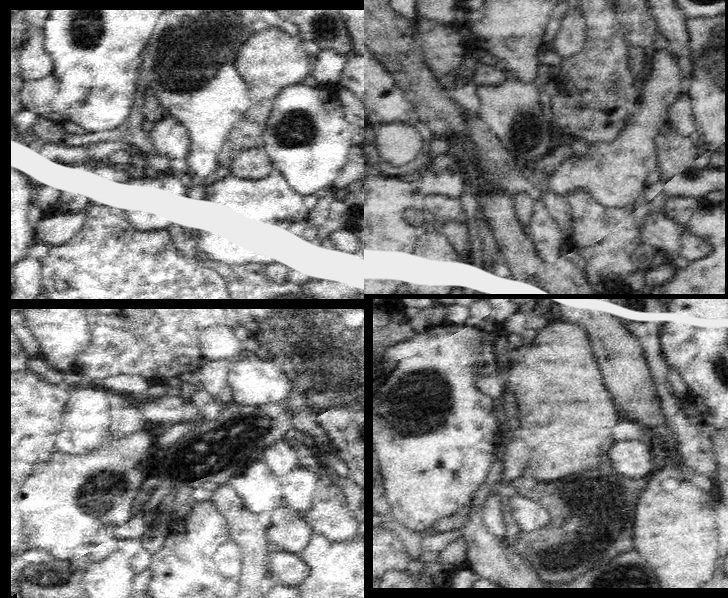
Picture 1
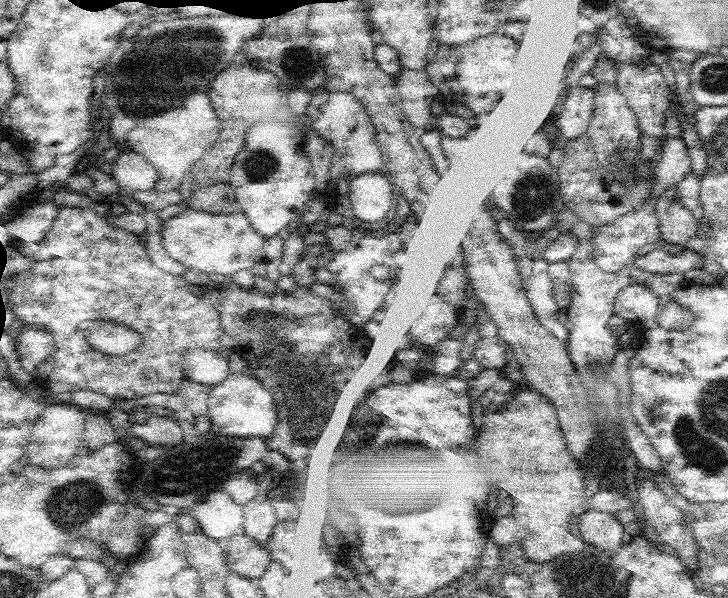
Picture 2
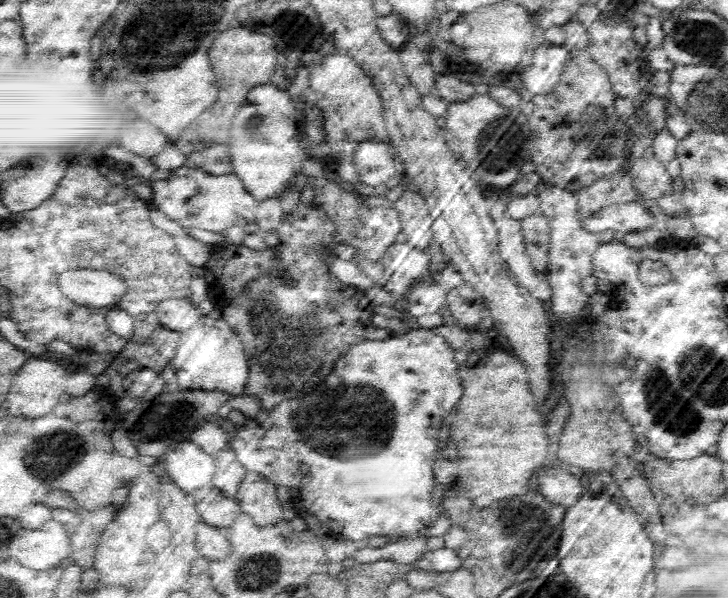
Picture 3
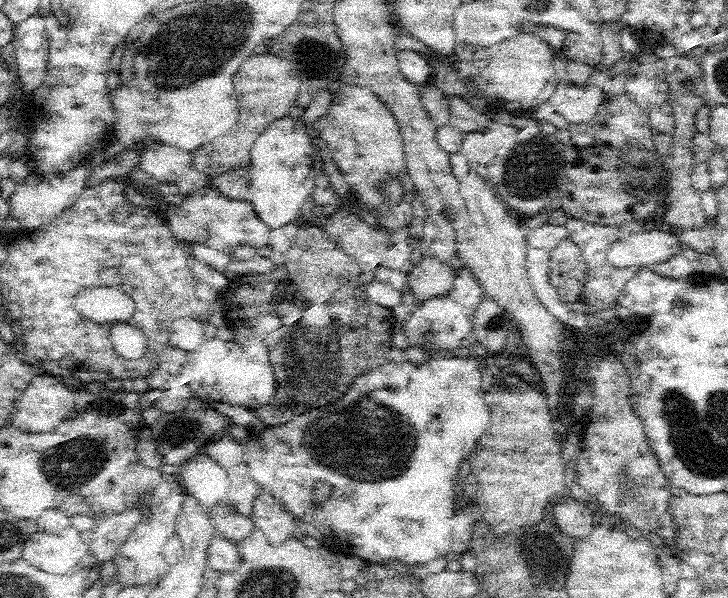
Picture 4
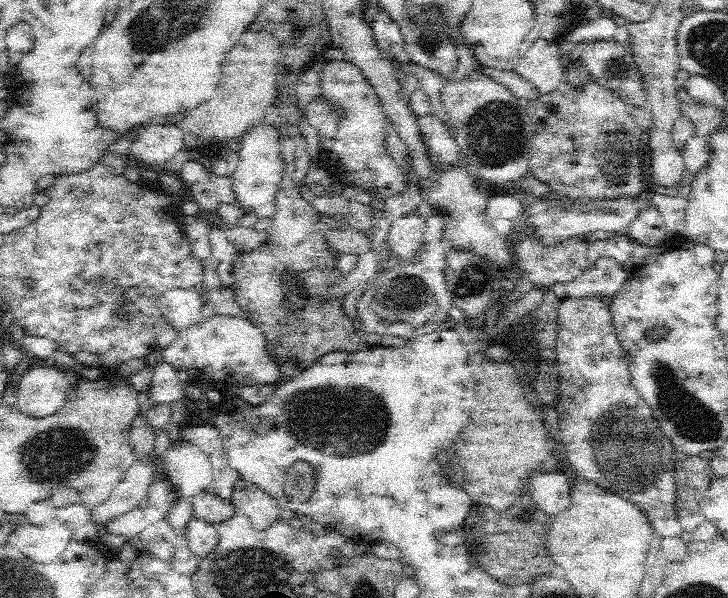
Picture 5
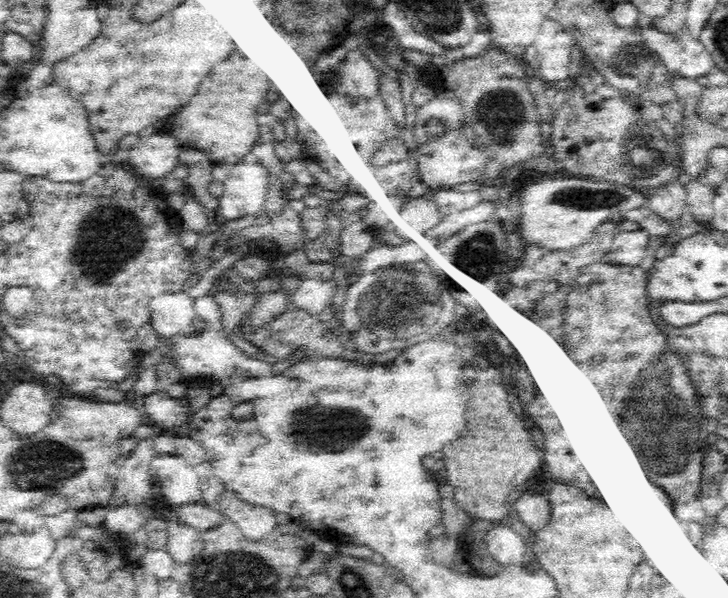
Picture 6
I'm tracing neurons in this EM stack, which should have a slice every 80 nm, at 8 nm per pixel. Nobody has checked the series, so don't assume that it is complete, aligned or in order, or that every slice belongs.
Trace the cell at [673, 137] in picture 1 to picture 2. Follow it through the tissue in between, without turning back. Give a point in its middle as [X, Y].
[677, 226]

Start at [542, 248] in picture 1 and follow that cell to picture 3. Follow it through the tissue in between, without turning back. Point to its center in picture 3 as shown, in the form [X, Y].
[509, 230]

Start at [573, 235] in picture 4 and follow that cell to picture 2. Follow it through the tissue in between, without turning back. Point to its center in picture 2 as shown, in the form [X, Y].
[593, 294]

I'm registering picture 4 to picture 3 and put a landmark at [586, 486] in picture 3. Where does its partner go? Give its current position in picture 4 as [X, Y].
[602, 518]

